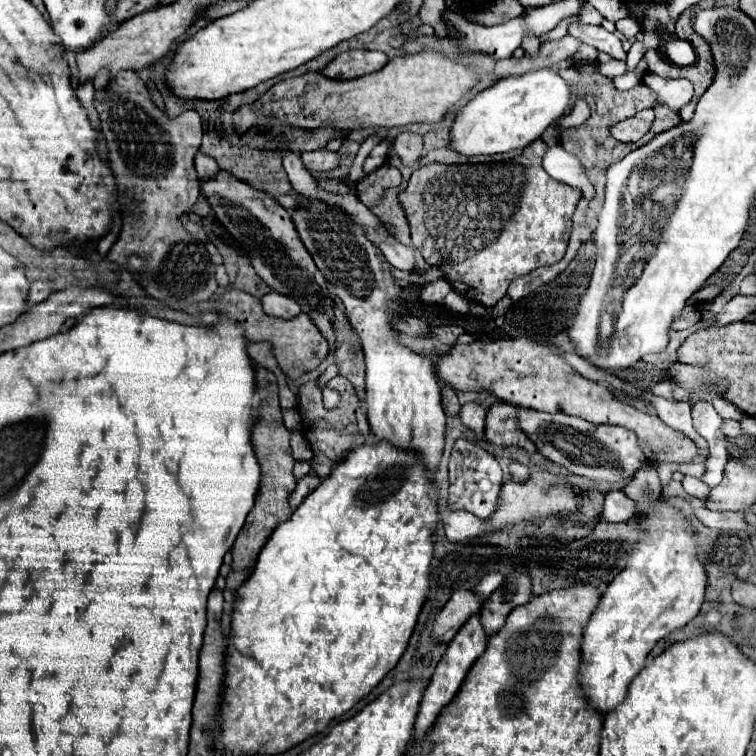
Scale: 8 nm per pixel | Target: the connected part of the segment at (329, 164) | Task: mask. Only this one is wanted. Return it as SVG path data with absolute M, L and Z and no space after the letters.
M330 149L302 153L300 157L302 157L302 163L308 171L330 171L330 169L336 169L340 165L338 151L330 151Z

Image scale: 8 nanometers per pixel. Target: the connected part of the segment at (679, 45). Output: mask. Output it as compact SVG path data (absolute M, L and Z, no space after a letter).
M668 37L664 47L666 47L666 55L668 55L668 59L672 63L676 63L676 65L690 65L690 63L694 63L694 49L686 41Z

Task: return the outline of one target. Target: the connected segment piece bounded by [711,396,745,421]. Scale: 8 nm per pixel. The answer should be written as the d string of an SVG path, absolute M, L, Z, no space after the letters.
M719 396L711 400L711 404L723 419L730 419L741 421L744 418L744 413L738 409L734 404Z

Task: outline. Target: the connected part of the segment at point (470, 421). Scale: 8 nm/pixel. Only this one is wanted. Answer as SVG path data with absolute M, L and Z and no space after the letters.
M468 403L462 405L460 409L460 419L462 423L475 432L476 440L482 440L484 437L486 411L484 407L477 403Z

